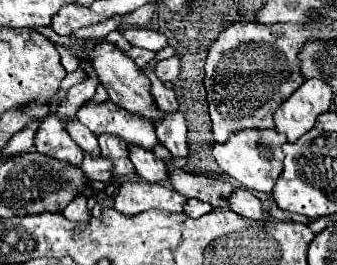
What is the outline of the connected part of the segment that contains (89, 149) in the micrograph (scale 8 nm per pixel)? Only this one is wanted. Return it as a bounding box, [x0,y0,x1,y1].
[66,119,100,155]

